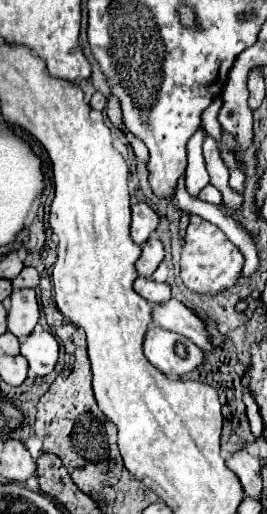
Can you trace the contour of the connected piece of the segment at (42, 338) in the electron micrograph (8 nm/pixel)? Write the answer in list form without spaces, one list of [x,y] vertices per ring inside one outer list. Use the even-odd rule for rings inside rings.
[[[36,328],[20,346],[20,354],[28,360],[30,370],[36,376],[46,376],[54,370],[58,362],[58,342],[56,338],[42,330]]]

